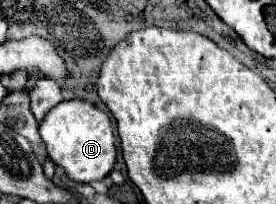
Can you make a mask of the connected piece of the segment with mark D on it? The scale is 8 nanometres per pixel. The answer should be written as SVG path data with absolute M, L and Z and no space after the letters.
M83 99L61 101L53 107L39 125L41 139L47 147L49 157L65 169L65 173L81 183L91 183L103 179L113 169L117 149L115 149L115 135L111 129L109 117L97 109L95 105Z

